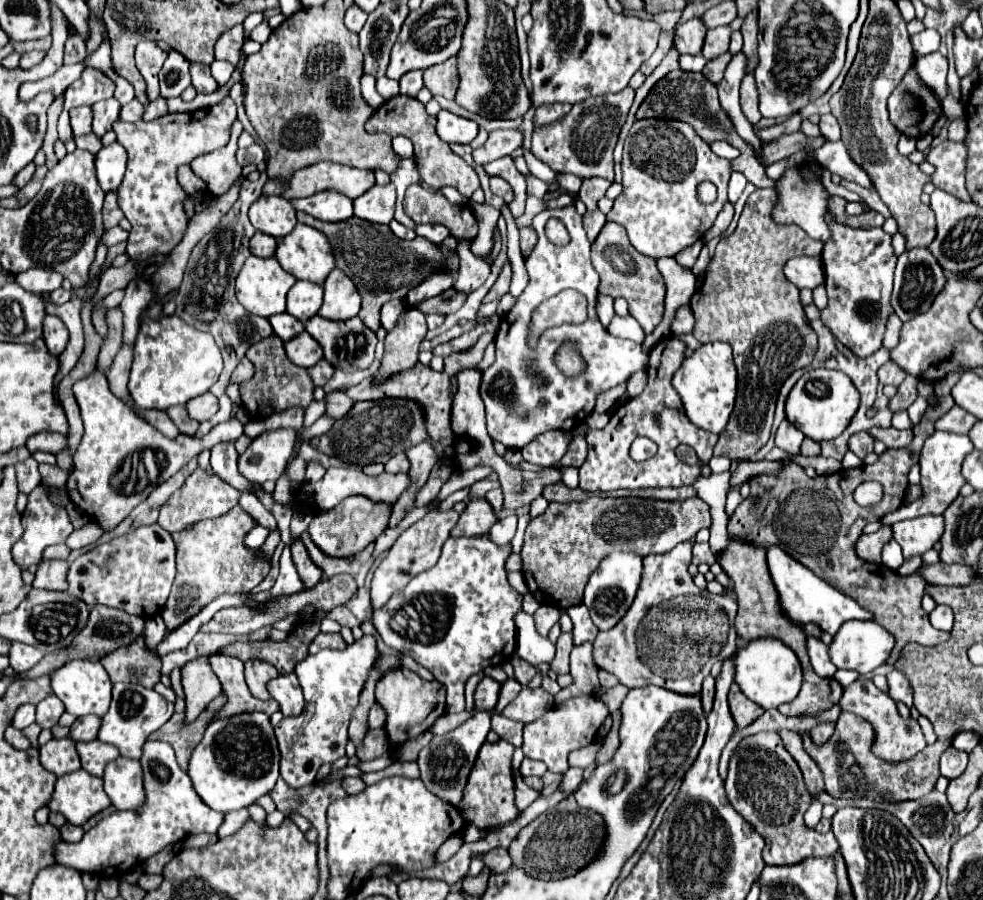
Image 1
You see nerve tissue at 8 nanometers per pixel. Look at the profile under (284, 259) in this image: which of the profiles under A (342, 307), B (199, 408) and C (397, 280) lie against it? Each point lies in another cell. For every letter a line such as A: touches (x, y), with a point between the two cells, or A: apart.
A: touches (328, 274)
B: apart
C: touches (325, 236)

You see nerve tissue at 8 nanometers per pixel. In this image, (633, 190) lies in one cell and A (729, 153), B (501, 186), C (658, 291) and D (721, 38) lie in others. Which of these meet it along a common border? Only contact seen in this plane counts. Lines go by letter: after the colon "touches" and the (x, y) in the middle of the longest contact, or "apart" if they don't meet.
A: touches (718, 155)
B: apart
C: touches (629, 240)
D: apart

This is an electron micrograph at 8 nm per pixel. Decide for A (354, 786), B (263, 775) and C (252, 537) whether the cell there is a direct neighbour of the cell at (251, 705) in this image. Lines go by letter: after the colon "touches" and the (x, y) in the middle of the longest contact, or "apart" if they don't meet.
A: apart
B: touches (243, 713)
C: apart

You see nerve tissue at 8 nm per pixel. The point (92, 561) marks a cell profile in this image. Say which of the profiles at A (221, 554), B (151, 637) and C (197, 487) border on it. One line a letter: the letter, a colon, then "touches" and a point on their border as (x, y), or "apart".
A: touches (175, 570)
B: touches (152, 616)
C: touches (163, 527)

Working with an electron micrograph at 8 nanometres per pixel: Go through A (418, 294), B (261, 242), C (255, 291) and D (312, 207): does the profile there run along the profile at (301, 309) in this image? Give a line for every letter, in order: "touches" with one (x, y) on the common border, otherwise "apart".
A: apart
B: apart
C: touches (287, 293)
D: apart

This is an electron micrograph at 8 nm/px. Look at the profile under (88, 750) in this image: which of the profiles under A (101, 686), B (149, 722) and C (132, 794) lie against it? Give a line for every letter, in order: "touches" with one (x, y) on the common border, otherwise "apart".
A: apart
B: touches (111, 744)
C: touches (107, 765)

